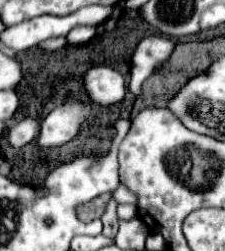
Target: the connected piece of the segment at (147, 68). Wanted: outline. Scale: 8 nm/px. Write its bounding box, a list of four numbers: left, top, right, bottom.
[129,35,175,95]

